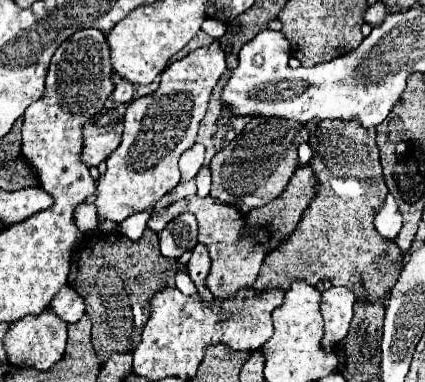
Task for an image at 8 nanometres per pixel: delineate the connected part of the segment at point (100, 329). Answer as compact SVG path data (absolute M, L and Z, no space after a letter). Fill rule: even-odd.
M145 229L143 237L131 241L121 233L99 233L95 237L85 235L71 255L69 285L85 299L87 315L93 323L91 343L105 363L111 353L135 351L141 341L141 331L149 319L151 297L163 289L175 285L177 261L159 253L157 233Z

